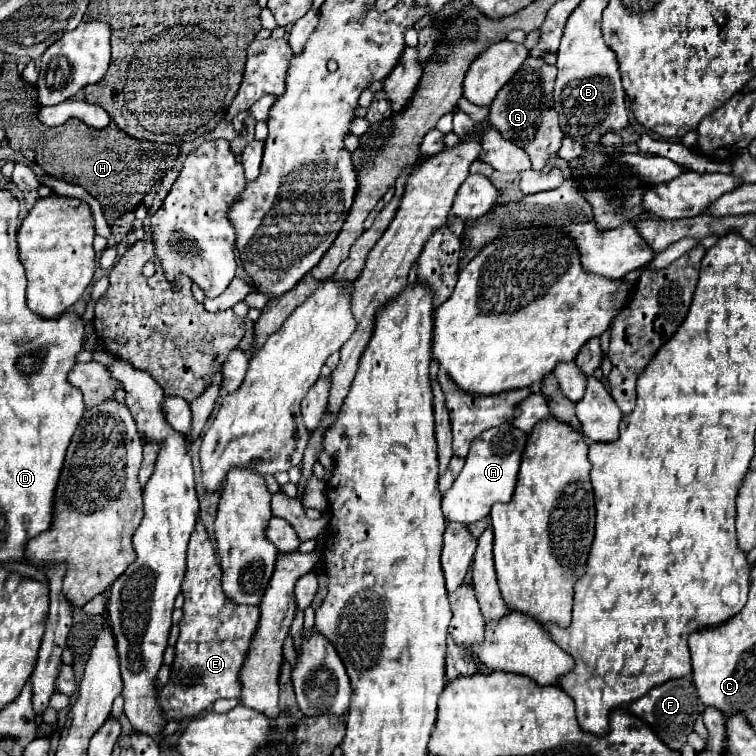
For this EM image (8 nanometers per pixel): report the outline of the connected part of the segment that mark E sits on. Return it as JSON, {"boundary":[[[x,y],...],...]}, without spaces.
{"boundary":[[[197,519],[197,527],[189,539],[187,573],[183,581],[183,619],[179,623],[179,651],[175,645],[175,661],[171,665],[171,681],[159,693],[159,709],[165,721],[183,721],[197,717],[217,699],[239,699],[239,671],[247,655],[251,635],[259,623],[257,605],[233,603],[221,589],[221,567],[215,559],[209,535]]]}

